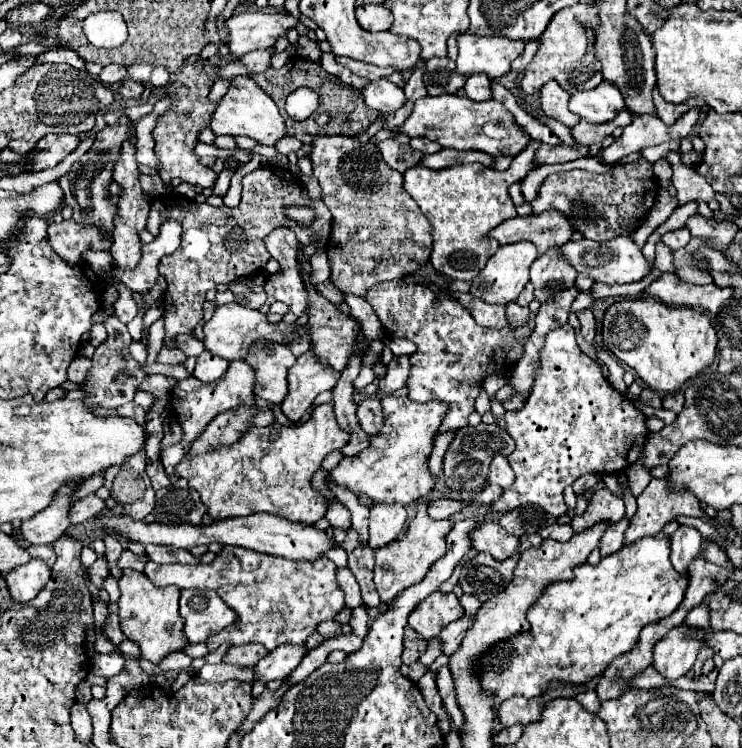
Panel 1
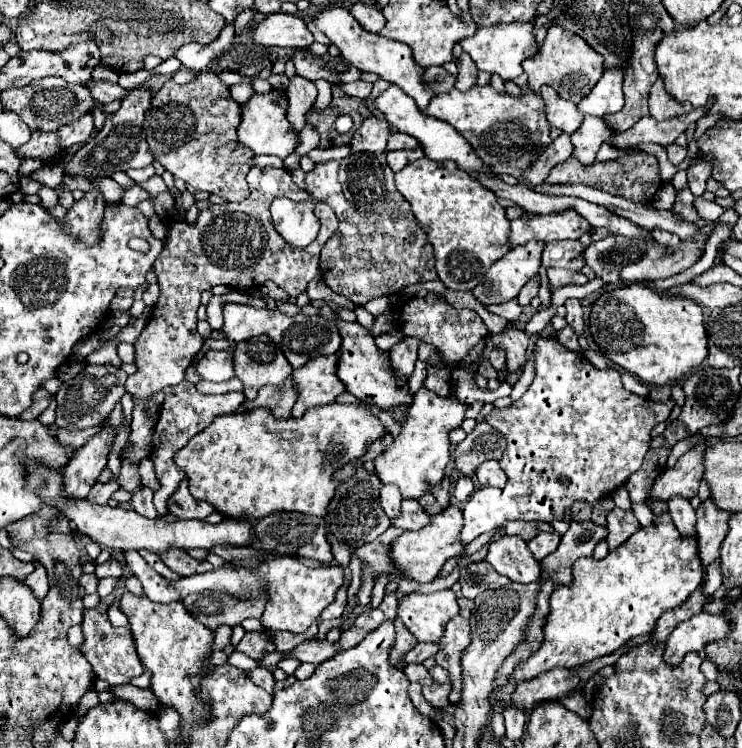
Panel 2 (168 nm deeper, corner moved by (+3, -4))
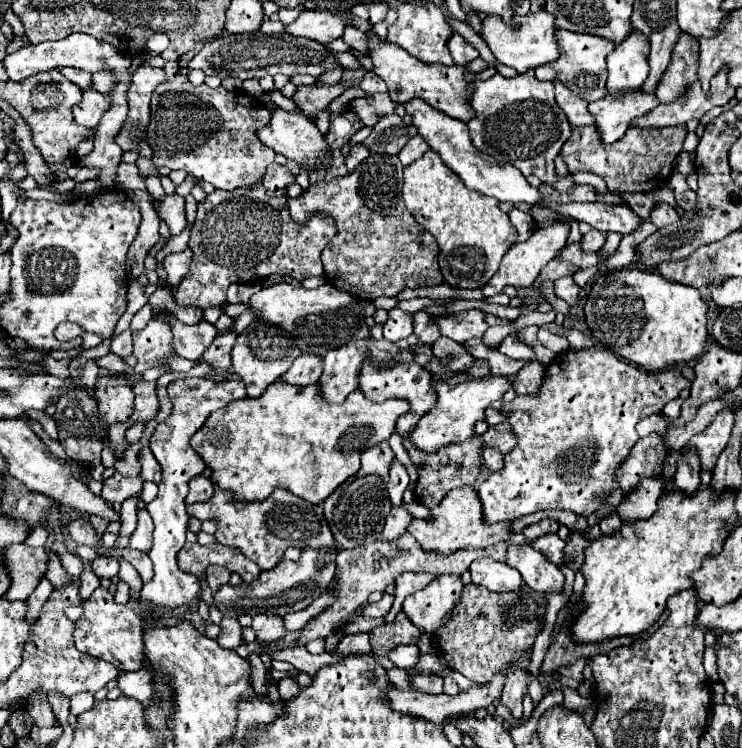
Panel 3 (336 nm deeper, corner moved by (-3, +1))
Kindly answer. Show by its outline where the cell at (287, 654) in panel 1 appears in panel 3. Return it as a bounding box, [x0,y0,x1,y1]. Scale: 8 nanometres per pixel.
[337,633,371,655]

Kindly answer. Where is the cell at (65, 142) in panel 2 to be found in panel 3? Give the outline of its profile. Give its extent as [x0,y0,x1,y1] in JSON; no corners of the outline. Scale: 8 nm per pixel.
[73,89,109,127]

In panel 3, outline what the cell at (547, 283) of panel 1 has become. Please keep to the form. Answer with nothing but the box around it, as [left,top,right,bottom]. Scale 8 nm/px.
[581,229,607,253]

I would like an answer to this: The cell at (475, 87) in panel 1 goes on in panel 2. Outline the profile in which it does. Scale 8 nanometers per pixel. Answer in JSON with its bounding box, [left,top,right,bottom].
[455,52,479,92]

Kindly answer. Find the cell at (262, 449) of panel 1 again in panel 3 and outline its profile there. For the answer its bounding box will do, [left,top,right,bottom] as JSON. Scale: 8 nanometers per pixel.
[191,381,409,503]

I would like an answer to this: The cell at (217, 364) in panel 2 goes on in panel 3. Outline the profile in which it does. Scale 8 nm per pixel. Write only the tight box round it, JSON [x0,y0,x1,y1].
[203,331,237,371]

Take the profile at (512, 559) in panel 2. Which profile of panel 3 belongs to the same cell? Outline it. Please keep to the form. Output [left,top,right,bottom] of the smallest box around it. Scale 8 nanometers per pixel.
[507,545,565,593]

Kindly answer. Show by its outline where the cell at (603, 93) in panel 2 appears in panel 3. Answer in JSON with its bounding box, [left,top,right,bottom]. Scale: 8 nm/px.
[607,31,649,93]

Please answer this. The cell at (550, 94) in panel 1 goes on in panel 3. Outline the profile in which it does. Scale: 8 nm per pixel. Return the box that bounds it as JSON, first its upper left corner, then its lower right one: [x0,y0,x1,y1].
[553,81,595,127]

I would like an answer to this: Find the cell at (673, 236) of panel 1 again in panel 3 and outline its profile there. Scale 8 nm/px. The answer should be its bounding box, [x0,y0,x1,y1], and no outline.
[651,203,679,227]

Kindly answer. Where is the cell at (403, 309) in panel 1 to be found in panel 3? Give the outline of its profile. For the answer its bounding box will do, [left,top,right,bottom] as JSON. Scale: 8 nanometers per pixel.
[437,311,487,343]

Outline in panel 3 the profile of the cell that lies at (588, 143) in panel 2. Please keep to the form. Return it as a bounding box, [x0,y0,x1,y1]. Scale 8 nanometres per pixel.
[589,87,659,143]

